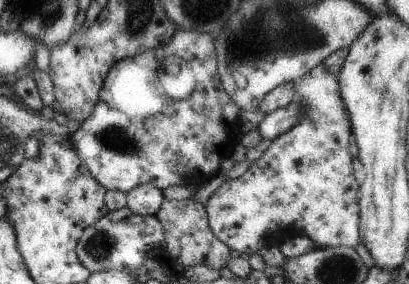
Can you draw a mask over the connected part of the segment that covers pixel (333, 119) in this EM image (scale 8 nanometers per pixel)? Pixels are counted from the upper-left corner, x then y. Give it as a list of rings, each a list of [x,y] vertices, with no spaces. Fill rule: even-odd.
[[[320,62],[295,82],[294,90],[293,100],[301,102],[302,118],[290,130],[272,139],[263,154],[258,156],[241,176],[224,181],[204,204],[213,235],[230,250],[239,254],[250,256],[258,253],[259,247],[272,236],[300,235],[300,232],[318,247],[344,245],[356,248],[359,244],[359,185],[352,175],[354,164],[348,153],[348,136],[351,131],[338,92],[336,75],[328,73]]]

